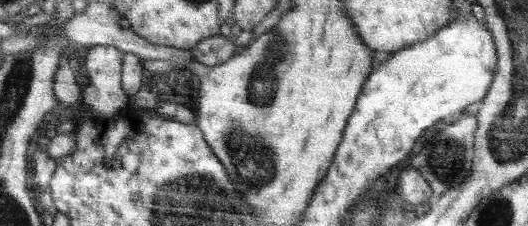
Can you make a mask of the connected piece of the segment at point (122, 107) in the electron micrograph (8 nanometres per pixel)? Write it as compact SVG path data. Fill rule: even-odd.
M94 46L84 62L82 72L90 78L90 88L84 90L82 104L90 114L106 116L106 118L118 118L122 112L128 112L128 94L124 90L124 58L128 52L116 48L116 46Z

